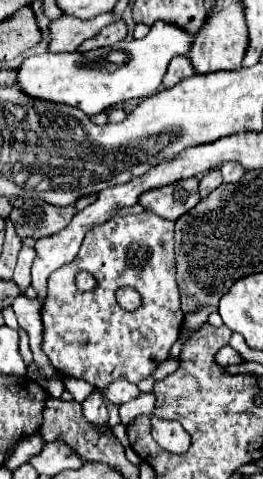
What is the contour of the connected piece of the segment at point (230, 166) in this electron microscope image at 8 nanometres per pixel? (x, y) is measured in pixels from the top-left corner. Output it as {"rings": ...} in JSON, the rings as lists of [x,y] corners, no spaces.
{"rings":[[[225,161],[225,163],[221,165],[221,173],[223,173],[223,181],[225,181],[225,183],[237,183],[237,181],[243,177],[245,169],[243,169],[243,165],[237,163],[237,161]]]}

